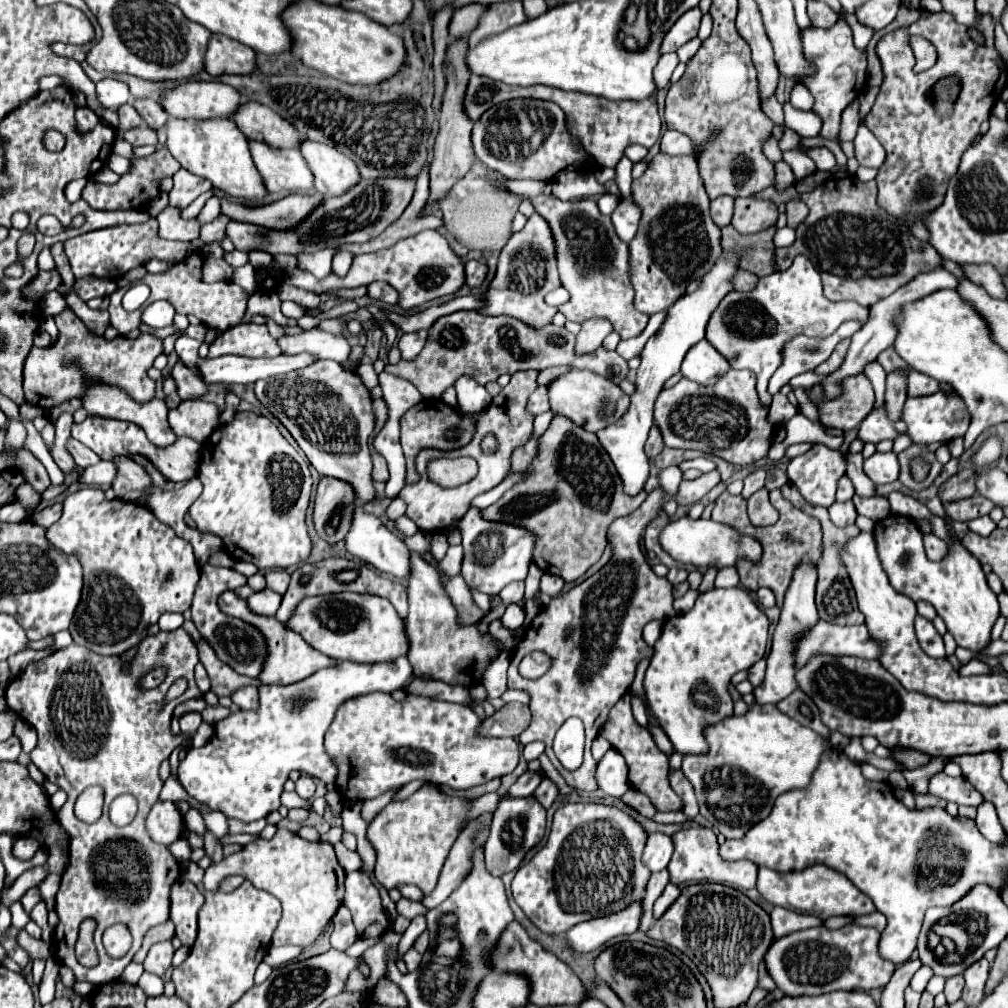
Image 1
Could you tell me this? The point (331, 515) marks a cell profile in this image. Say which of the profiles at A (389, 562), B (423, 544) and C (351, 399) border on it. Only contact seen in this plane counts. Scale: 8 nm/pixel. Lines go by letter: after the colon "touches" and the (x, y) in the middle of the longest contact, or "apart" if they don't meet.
A: touches (352, 521)
B: apart
C: touches (345, 481)

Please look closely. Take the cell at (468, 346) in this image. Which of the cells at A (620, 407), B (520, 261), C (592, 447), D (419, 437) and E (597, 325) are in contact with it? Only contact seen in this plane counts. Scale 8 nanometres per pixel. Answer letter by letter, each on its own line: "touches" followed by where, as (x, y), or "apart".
A: touches (596, 373)
B: touches (514, 318)
C: apart
D: touches (432, 398)
E: touches (586, 353)

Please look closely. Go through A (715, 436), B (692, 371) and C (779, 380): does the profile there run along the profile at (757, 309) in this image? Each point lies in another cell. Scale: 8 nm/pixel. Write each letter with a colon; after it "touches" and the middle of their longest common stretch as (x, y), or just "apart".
A: touches (754, 385)
B: touches (719, 351)
C: touches (811, 337)

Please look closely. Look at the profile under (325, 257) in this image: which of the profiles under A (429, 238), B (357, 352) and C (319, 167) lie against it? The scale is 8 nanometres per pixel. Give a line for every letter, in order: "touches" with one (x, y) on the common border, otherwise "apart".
A: touches (313, 274)
B: apart
C: apart

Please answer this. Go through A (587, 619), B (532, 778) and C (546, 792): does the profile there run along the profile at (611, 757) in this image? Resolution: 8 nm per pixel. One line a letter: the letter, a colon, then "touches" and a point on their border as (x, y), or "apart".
A: touches (595, 777)
B: apart
C: apart

